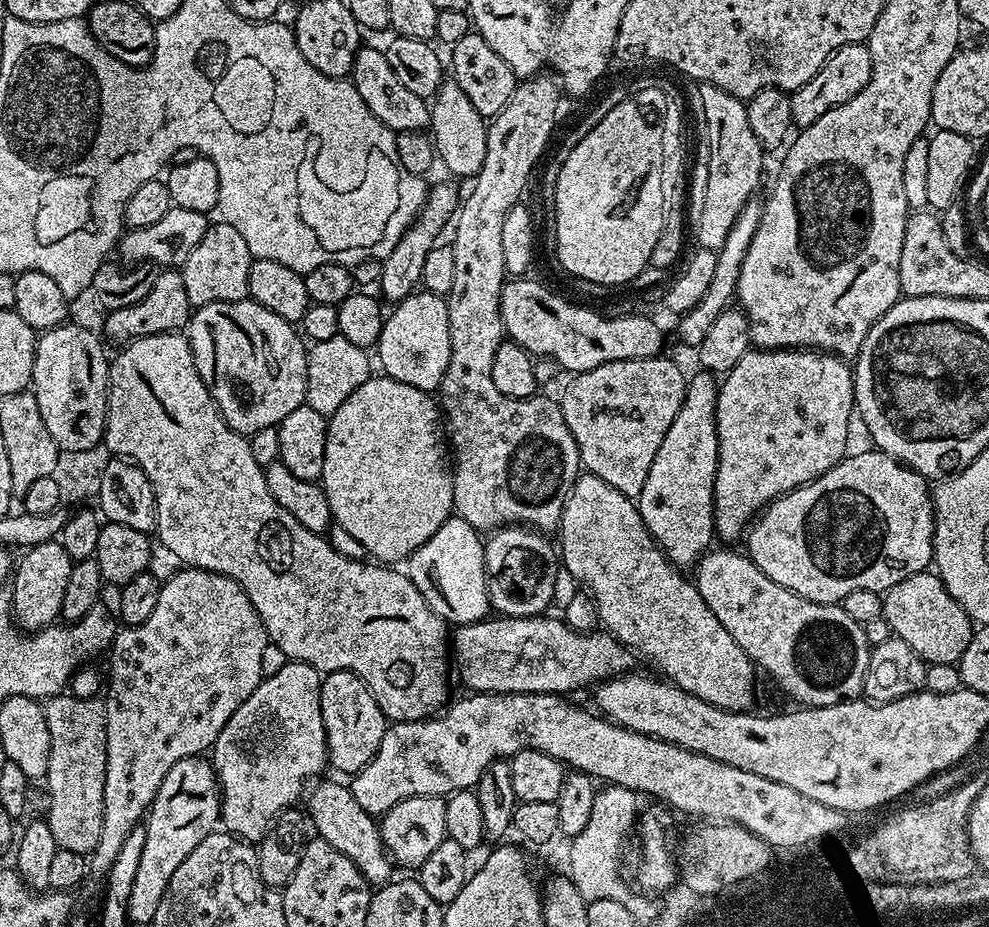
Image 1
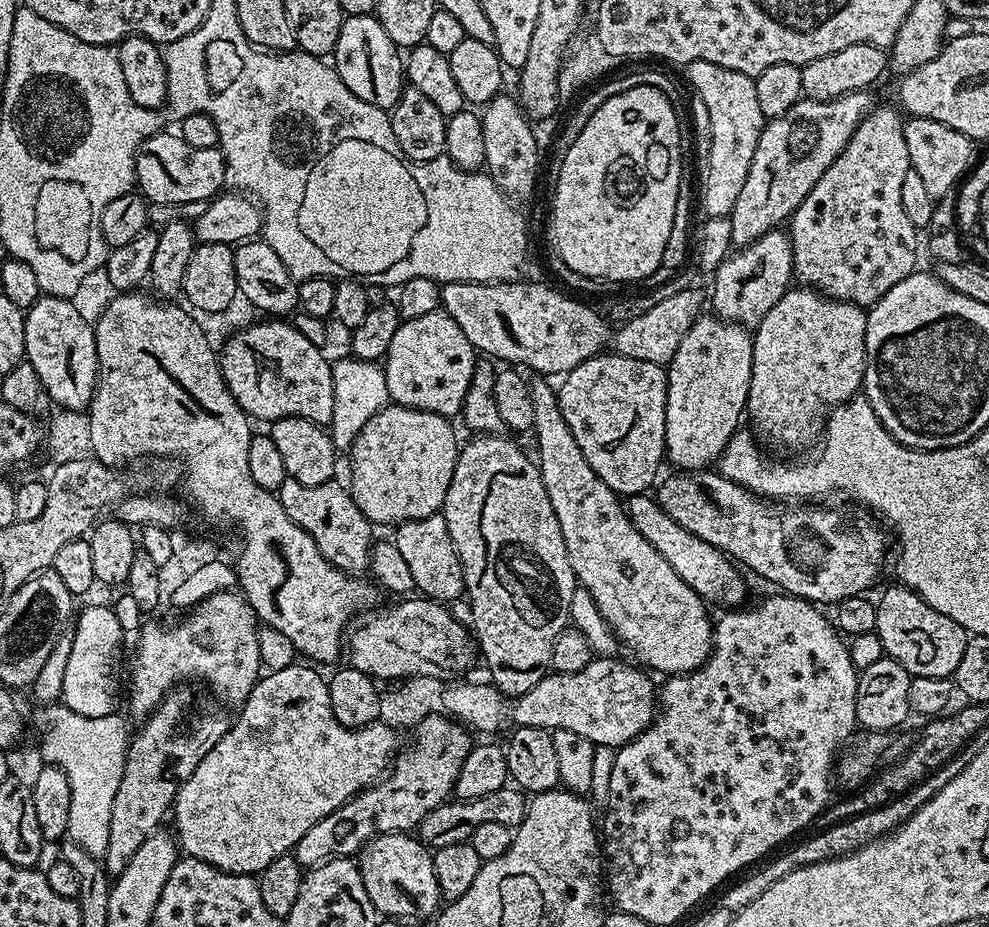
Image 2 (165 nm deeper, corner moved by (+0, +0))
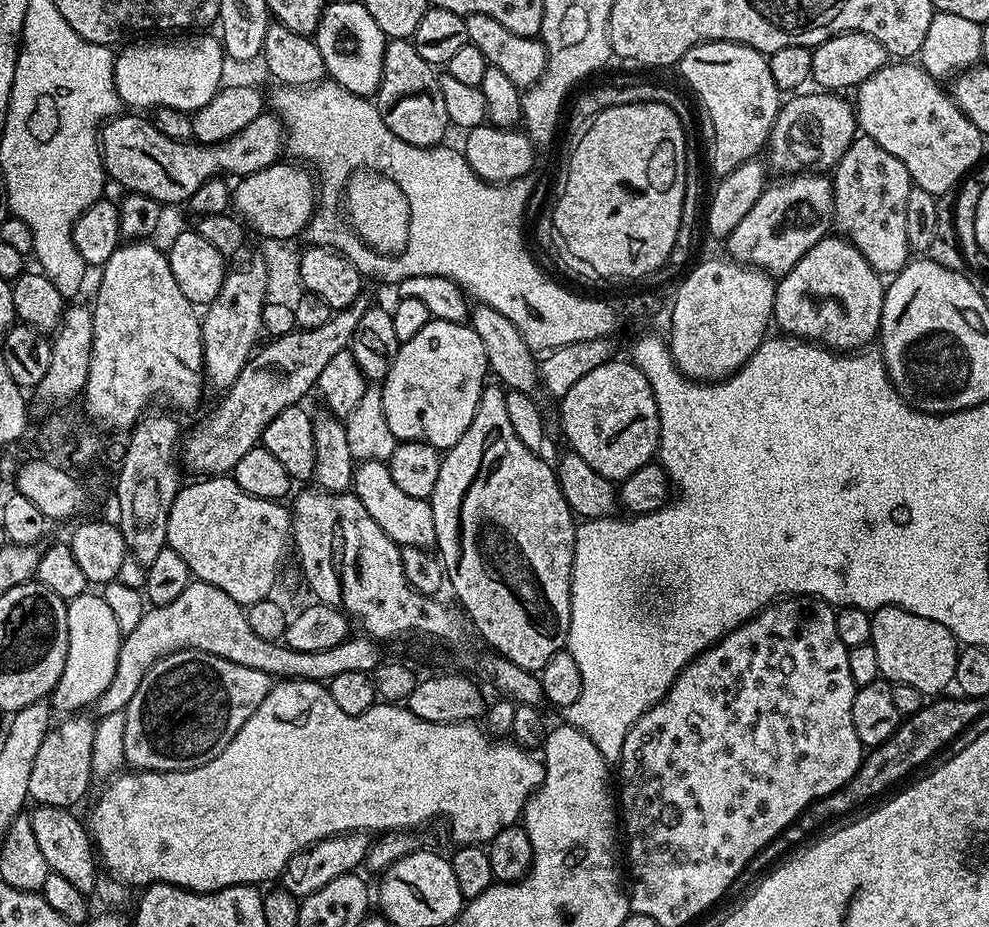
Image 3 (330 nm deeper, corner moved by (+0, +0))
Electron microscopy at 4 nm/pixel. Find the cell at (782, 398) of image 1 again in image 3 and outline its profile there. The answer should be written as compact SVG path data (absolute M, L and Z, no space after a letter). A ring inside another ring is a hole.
M827 234L786 274L779 277L774 298L772 319L781 333L798 340L806 340L841 354L851 354L864 350L880 334L880 319L884 305L886 287L881 273L873 270L870 262L858 251L849 240L839 234Z

